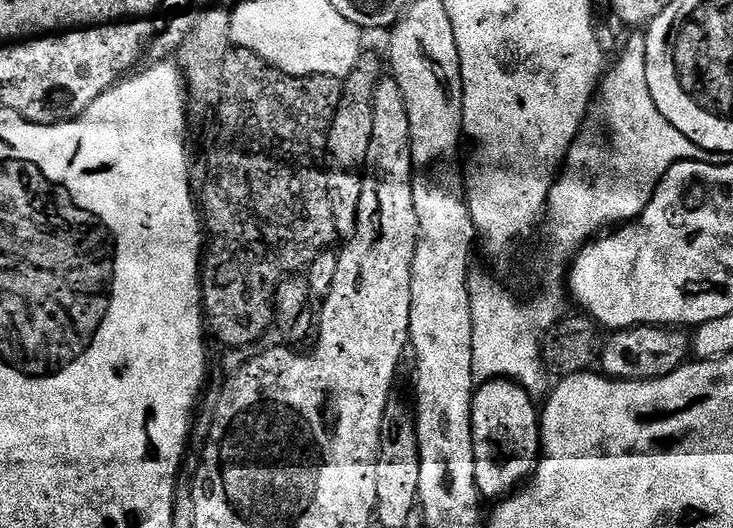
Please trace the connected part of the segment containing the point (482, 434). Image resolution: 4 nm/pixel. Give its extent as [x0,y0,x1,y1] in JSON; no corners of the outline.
[472,380,542,502]

